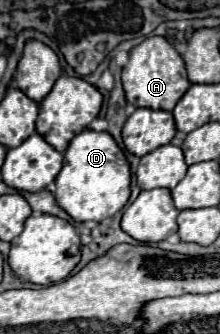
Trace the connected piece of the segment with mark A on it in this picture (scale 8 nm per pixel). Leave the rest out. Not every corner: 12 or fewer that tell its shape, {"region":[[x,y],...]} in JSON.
{"region":[[148,36],[122,68],[132,106],[174,110],[190,88],[182,56]]}

